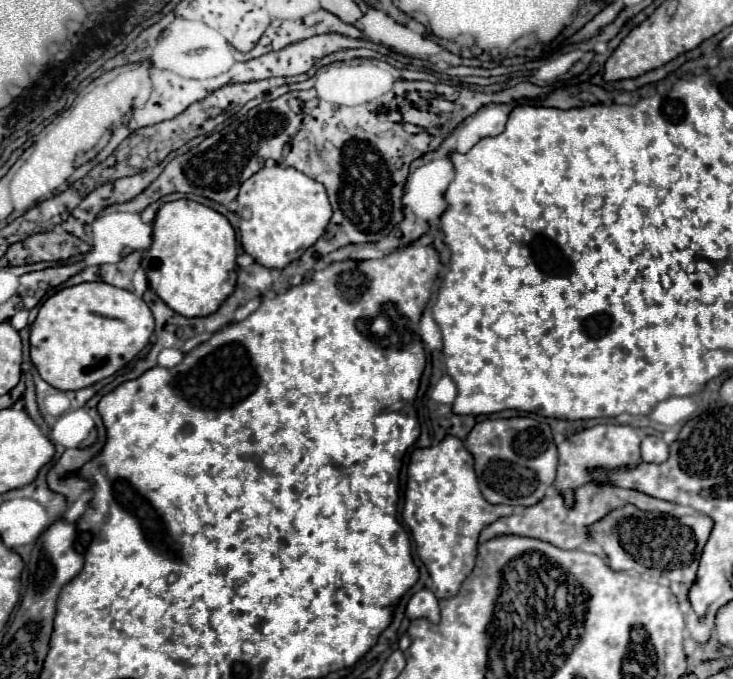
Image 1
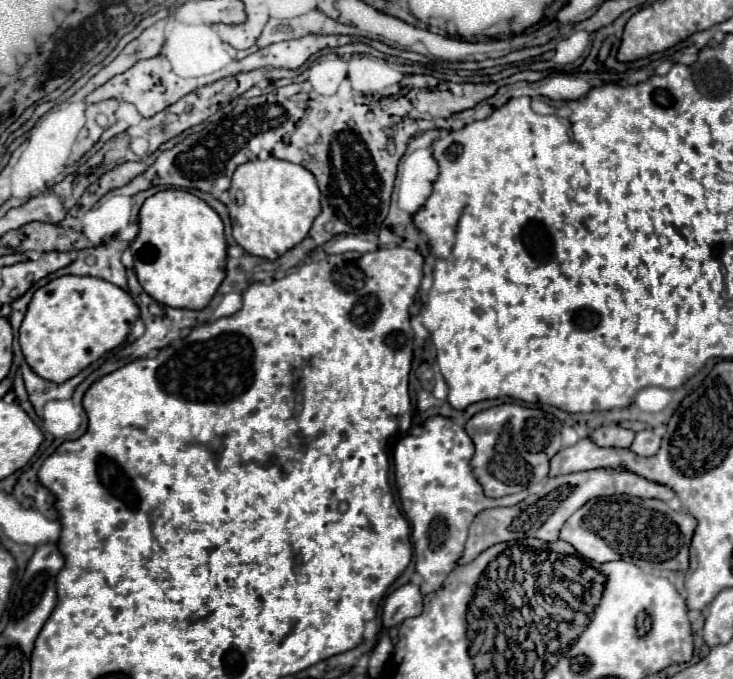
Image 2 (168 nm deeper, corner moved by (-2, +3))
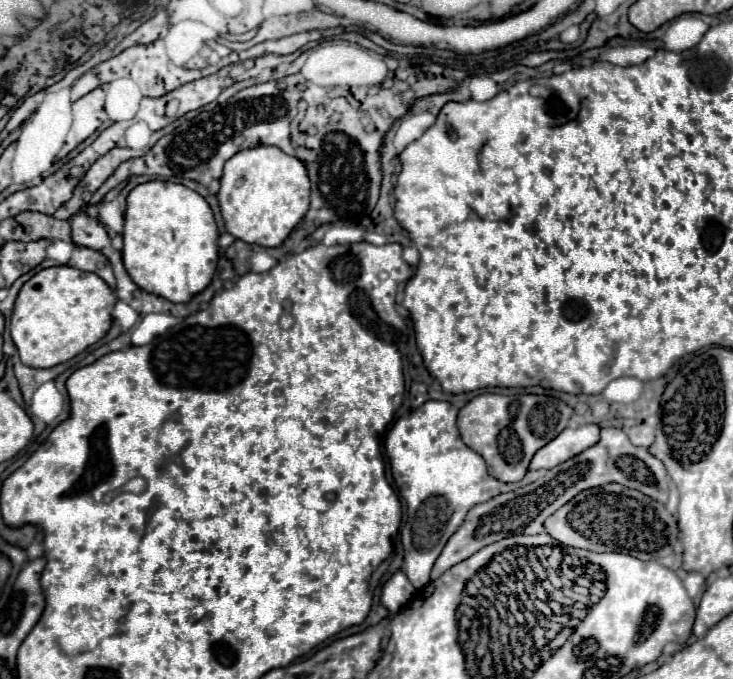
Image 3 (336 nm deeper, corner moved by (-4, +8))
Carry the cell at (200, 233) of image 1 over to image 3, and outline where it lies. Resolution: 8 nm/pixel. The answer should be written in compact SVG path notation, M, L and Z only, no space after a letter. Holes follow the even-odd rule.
M153 180L127 196L123 262L133 282L171 302L189 302L213 280L219 262L219 232L213 210L195 190L183 184Z

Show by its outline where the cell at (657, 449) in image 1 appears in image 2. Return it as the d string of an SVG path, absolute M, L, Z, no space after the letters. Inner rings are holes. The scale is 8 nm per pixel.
M645 429L645 431L639 431L635 433L635 439L631 443L631 451L637 453L637 455L655 455L659 451L659 445L661 445L661 437L657 437L651 429Z

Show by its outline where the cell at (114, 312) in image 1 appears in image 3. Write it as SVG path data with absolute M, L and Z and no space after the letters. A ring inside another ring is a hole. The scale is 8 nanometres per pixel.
M71 266L39 270L23 284L11 316L11 338L21 362L31 368L53 368L85 352L109 332L113 324L111 306L115 302L115 292L97 274L87 274Z

